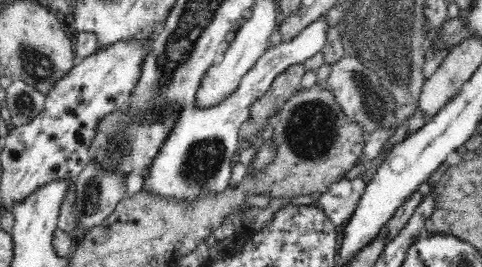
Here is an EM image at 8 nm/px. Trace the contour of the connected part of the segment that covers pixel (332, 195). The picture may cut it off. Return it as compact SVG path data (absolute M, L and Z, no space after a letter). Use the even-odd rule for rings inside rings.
M362 176L353 180L342 179L330 186L328 192L322 194L310 207L318 207L320 211L330 217L334 225L341 229L349 222L368 184Z

